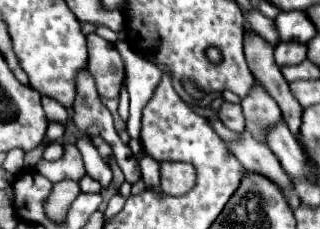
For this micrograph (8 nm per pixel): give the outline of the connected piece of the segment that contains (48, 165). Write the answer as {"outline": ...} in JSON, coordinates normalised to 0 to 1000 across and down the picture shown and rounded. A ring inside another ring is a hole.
{"outline":[[[209,629],[191,699],[172,699],[172,707],[122,699],[116,751],[134,760],[141,777],[153,777],[159,795],[247,786],[266,769],[266,725],[259,725],[259,690],[253,690],[253,664],[241,655],[241,638]]]}

